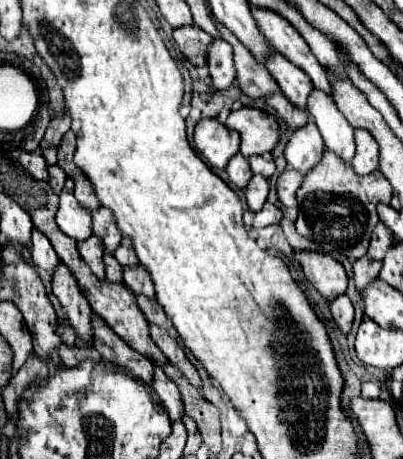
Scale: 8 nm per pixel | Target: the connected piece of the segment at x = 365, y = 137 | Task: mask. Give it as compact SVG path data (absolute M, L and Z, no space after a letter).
M355 130L355 144L357 152L351 162L353 170L359 176L367 176L379 168L379 146L375 138L367 130Z

